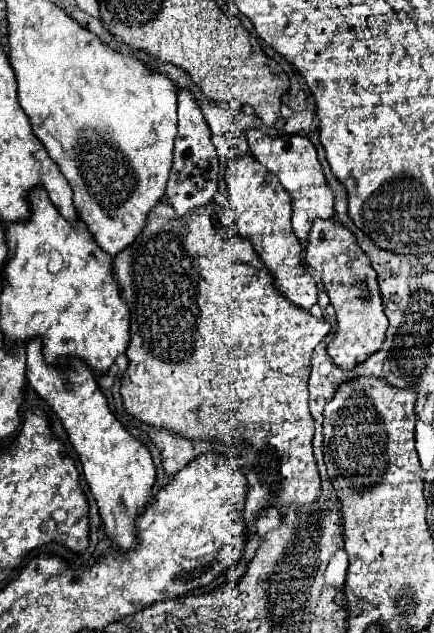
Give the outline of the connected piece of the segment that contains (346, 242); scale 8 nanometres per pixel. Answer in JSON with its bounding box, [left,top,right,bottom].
[304,218,388,368]

